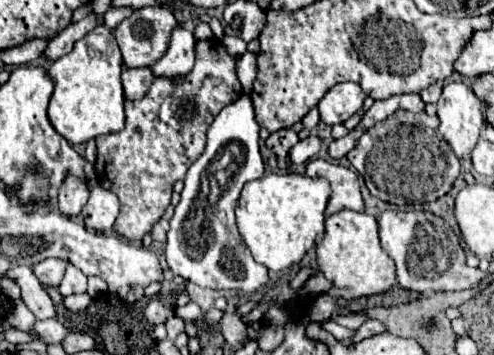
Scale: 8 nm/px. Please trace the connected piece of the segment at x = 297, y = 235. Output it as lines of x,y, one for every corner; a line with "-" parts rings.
266,175
244,185
238,207
236,223
240,235
252,257
266,265
270,271
284,271
300,263
316,237
324,231
324,209
330,197
330,183
326,179
310,179
306,175

